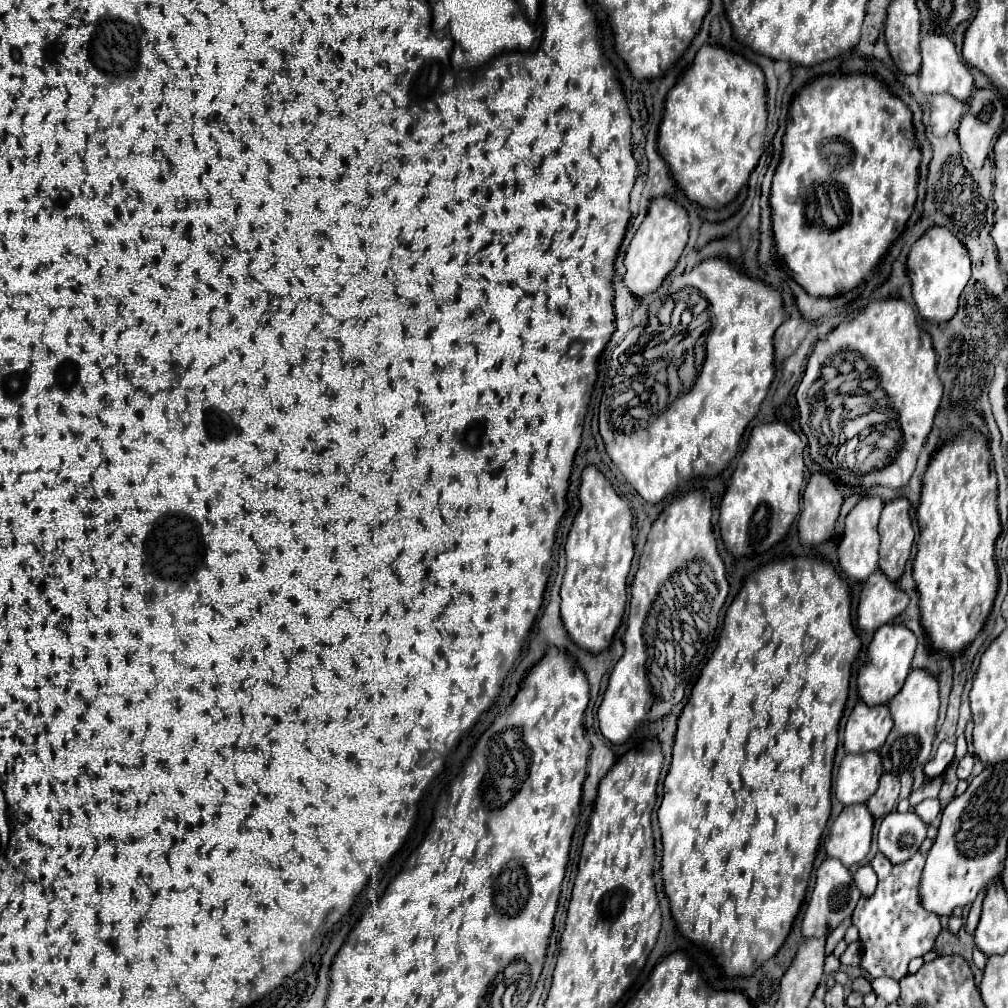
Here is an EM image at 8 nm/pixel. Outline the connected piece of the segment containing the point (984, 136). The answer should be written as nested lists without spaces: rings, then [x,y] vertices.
[[[989,88],[975,90],[971,106],[957,128],[961,150],[967,154],[969,162],[975,168],[983,166],[989,154],[989,146],[999,134],[1001,124],[1003,124],[1001,98]]]

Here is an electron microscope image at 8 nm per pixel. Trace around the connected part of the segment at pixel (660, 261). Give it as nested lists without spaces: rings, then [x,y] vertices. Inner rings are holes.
[[[655,198],[649,206],[649,212],[645,216],[645,220],[641,222],[639,230],[635,232],[627,256],[625,256],[625,264],[627,264],[627,288],[631,290],[633,296],[643,298],[651,292],[655,292],[665,276],[675,268],[685,244],[689,238],[689,216],[685,212],[683,206],[679,206],[677,202],[673,202],[671,198]]]

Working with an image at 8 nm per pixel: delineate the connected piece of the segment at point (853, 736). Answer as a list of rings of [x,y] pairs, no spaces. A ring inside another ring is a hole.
[[[857,702],[845,722],[845,752],[857,754],[879,750],[885,744],[885,738],[889,736],[891,728],[893,720],[887,706],[867,706],[865,702]]]

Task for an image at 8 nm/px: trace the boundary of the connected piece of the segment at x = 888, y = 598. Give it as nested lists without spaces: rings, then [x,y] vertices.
[[[875,570],[867,582],[863,582],[861,594],[859,594],[859,606],[857,606],[857,624],[863,632],[875,632],[879,626],[891,622],[897,618],[909,604],[909,596],[895,584],[891,582],[881,570]]]

